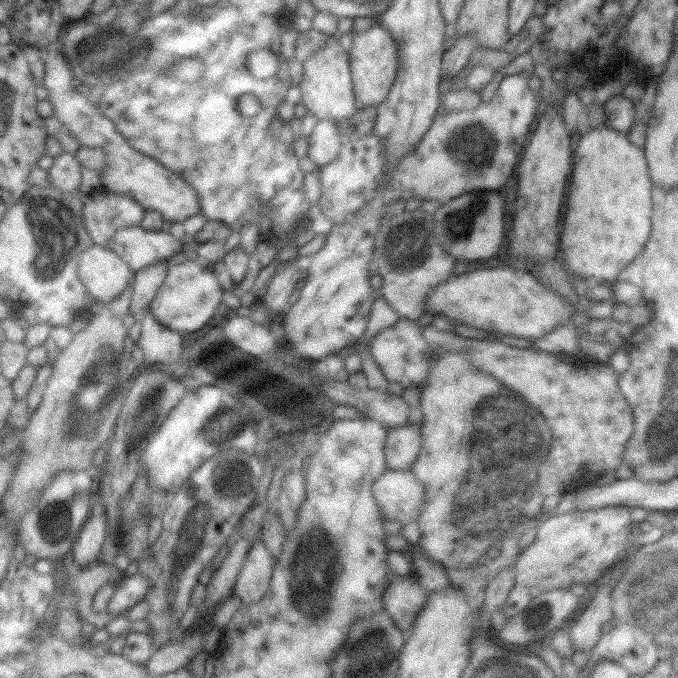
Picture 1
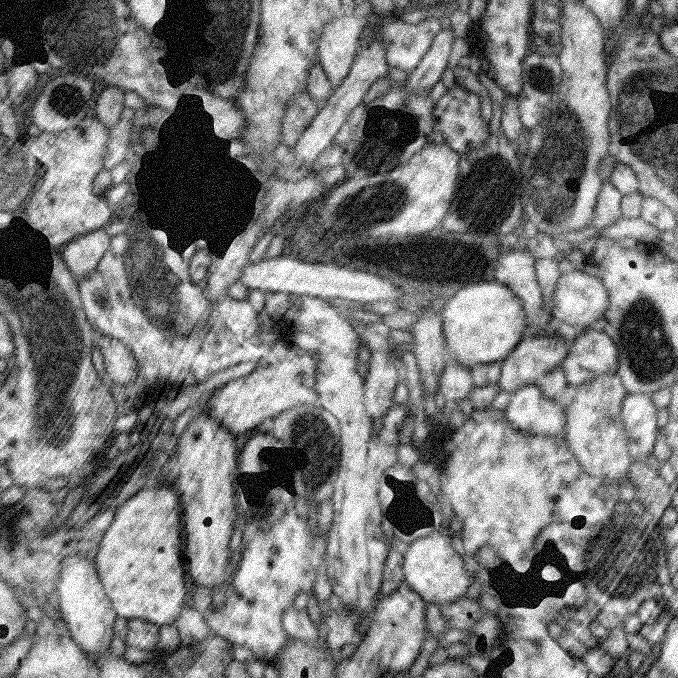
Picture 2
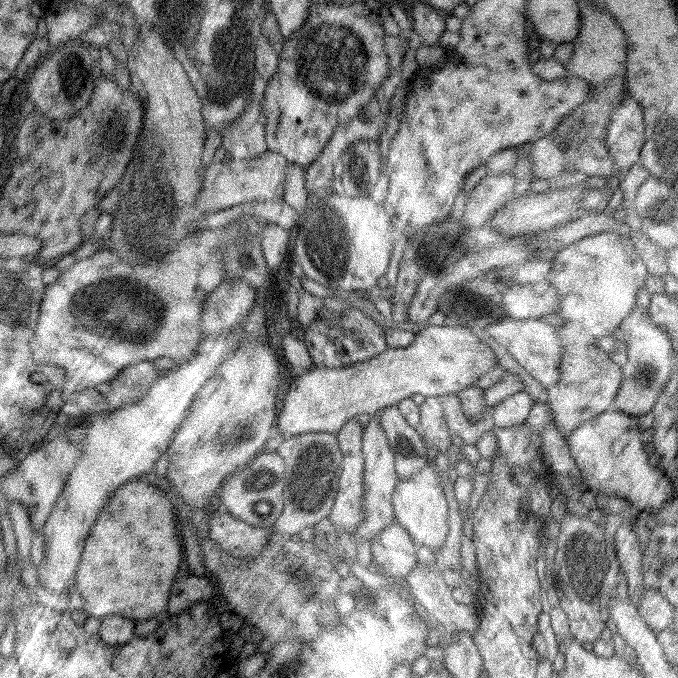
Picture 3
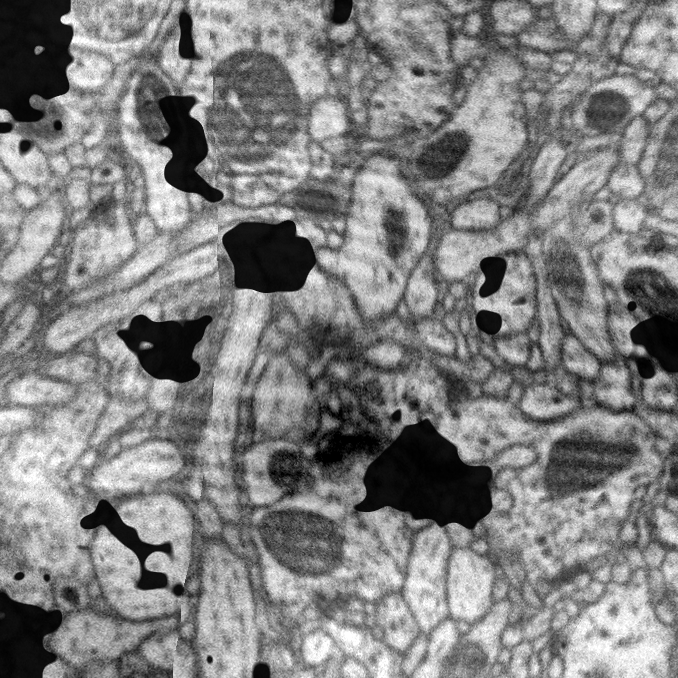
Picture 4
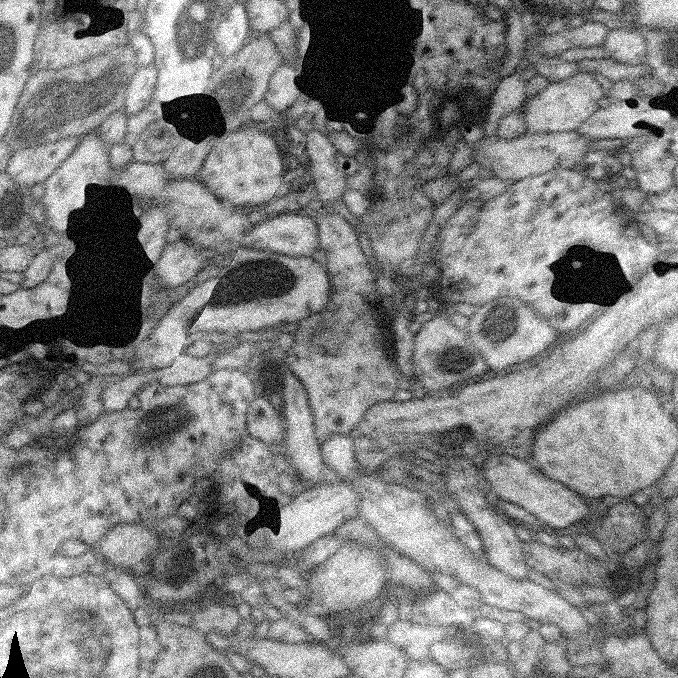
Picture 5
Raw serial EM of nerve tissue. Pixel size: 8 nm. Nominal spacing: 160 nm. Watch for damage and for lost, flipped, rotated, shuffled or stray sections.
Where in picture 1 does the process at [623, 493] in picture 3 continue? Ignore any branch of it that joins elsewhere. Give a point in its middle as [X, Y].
[64, 176]

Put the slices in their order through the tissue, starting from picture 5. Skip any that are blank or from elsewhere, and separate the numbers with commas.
5, 4, 1, 2, 3

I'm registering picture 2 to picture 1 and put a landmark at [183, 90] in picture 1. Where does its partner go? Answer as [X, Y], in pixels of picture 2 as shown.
[553, 526]

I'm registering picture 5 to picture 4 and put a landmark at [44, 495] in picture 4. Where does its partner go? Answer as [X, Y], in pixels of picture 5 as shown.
[590, 553]

